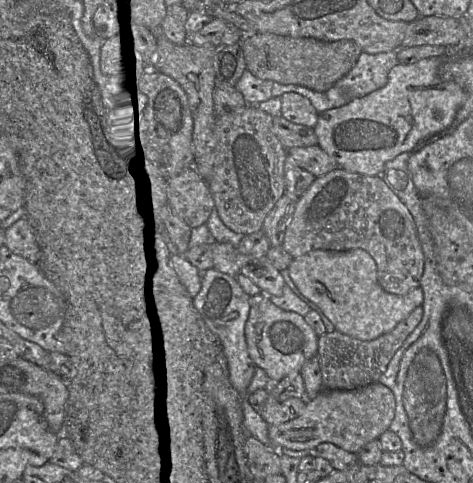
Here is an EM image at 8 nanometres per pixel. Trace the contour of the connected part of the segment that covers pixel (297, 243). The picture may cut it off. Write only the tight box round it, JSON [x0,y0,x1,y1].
[282,168,424,296]

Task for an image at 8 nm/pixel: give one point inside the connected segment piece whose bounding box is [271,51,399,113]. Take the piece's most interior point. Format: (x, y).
(370, 73)

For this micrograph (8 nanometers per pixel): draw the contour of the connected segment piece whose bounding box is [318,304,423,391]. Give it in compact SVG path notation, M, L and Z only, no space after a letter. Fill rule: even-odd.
M421 304L414 308L390 332L369 341L350 337L337 330L319 336L318 357L322 374L322 390L354 390L377 382L386 371L396 351L420 323L422 317L423 307Z

